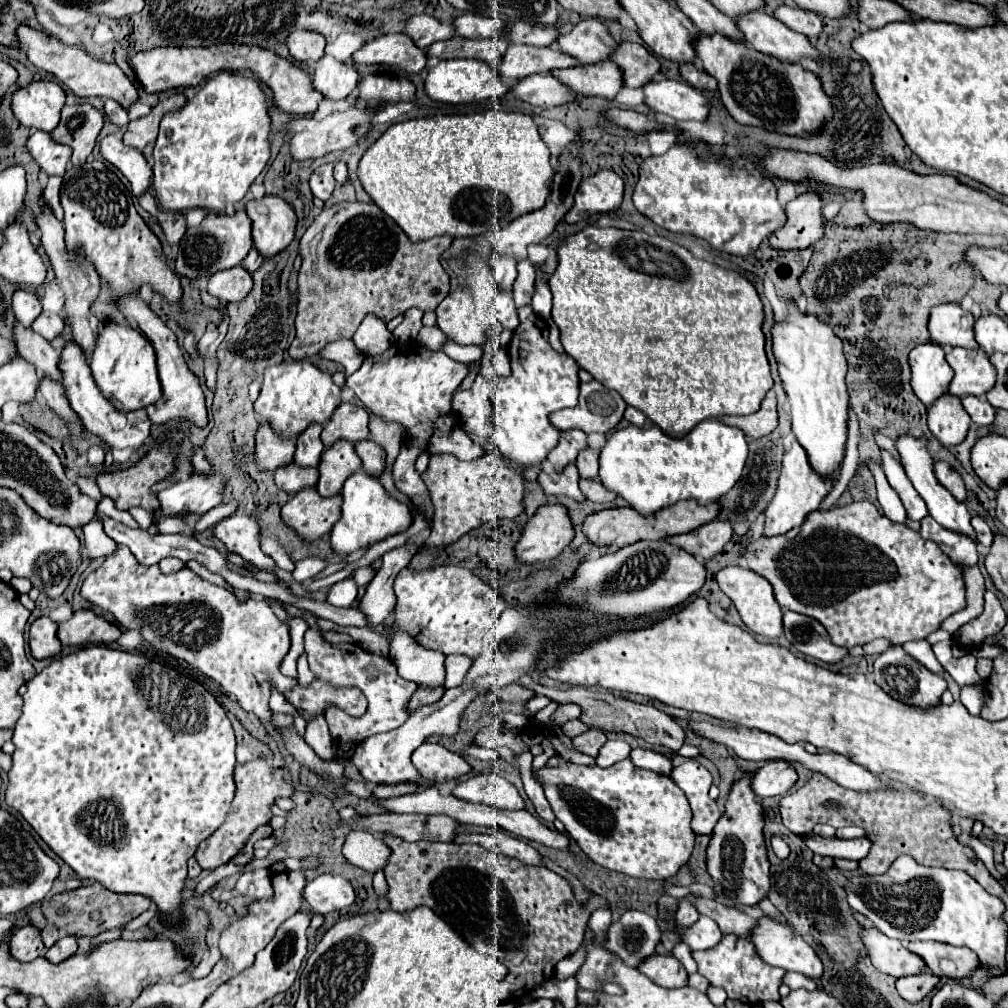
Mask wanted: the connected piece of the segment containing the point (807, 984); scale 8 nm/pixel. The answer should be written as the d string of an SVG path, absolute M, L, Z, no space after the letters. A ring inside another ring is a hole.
M786 973L786 975L782 977L782 983L788 985L792 991L794 991L794 989L806 989L806 991L812 991L812 989L818 987L816 981L810 981L808 977L798 975L798 973Z

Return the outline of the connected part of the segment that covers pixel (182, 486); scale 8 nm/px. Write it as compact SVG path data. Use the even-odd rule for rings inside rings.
M190 475L186 481L178 481L160 489L158 515L172 517L180 521L190 521L190 515L204 515L222 501L222 483L220 475Z

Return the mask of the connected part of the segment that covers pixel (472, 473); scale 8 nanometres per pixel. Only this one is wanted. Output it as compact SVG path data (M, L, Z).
M450 453L434 455L420 477L426 483L434 505L432 533L426 539L426 547L444 547L482 523L504 517L516 519L524 511L522 477L498 453L488 453L472 461L462 461Z

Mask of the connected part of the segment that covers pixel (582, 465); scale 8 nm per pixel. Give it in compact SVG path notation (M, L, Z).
M584 449L584 453L580 453L576 467L580 471L580 477L584 479L598 479L598 451L592 449Z

